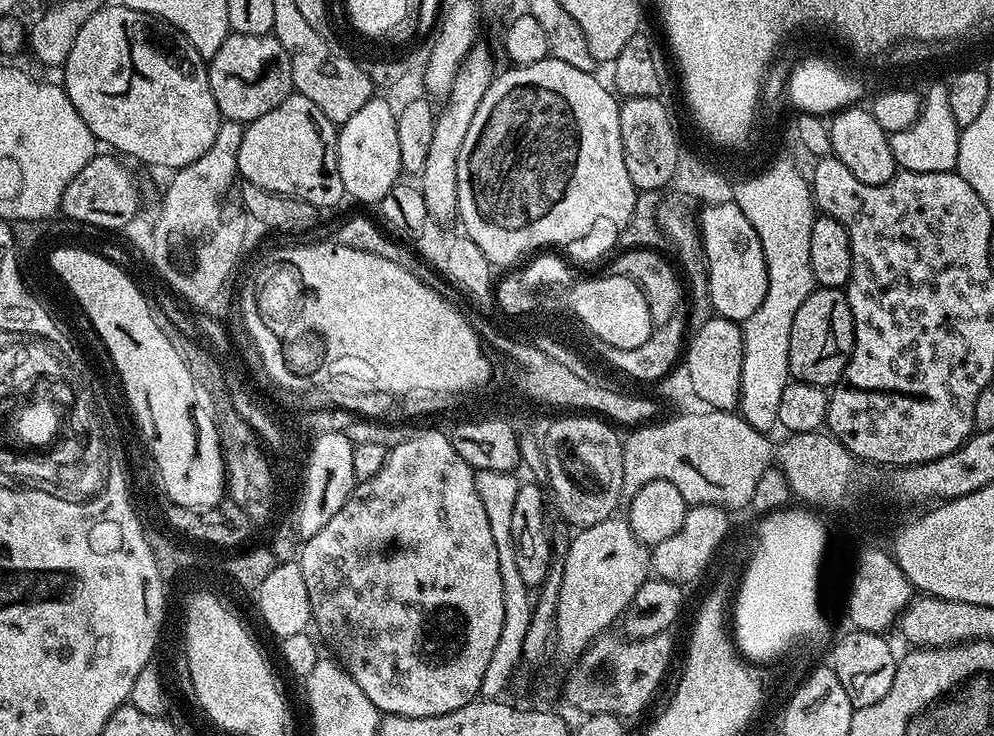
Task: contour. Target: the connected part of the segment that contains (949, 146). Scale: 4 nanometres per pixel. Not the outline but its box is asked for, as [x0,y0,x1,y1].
[888,83,960,174]

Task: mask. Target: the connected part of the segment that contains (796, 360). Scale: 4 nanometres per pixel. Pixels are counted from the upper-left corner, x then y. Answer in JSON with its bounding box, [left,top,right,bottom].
[788,286,854,389]

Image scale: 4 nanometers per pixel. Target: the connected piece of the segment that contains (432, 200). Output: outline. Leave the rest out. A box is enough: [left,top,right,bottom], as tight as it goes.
[418,46,494,224]

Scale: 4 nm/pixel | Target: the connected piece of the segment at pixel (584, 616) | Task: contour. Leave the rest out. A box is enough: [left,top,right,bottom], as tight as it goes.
[554,518,650,662]

